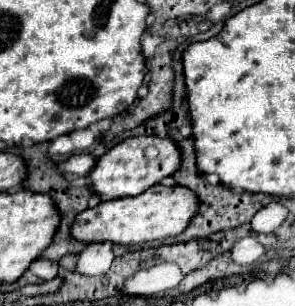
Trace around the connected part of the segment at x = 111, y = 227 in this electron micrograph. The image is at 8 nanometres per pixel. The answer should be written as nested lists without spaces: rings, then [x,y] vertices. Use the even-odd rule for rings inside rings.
[[[153,185],[141,195],[129,197],[129,199],[113,199],[105,201],[99,207],[87,209],[75,217],[75,223],[71,227],[71,233],[75,239],[83,243],[119,243],[119,245],[133,245],[133,243],[149,243],[165,237],[177,237],[181,235],[193,217],[197,215],[197,209],[201,205],[201,199],[195,191],[183,185]]]

